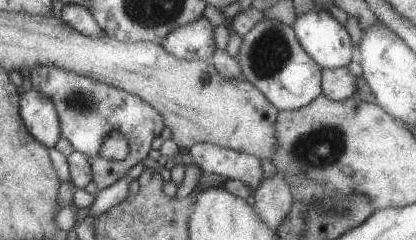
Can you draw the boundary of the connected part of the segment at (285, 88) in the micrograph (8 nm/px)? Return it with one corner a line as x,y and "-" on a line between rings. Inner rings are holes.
263,18
242,38
236,60
243,79
254,85
278,110
296,110
322,93
321,69
299,45
293,28

